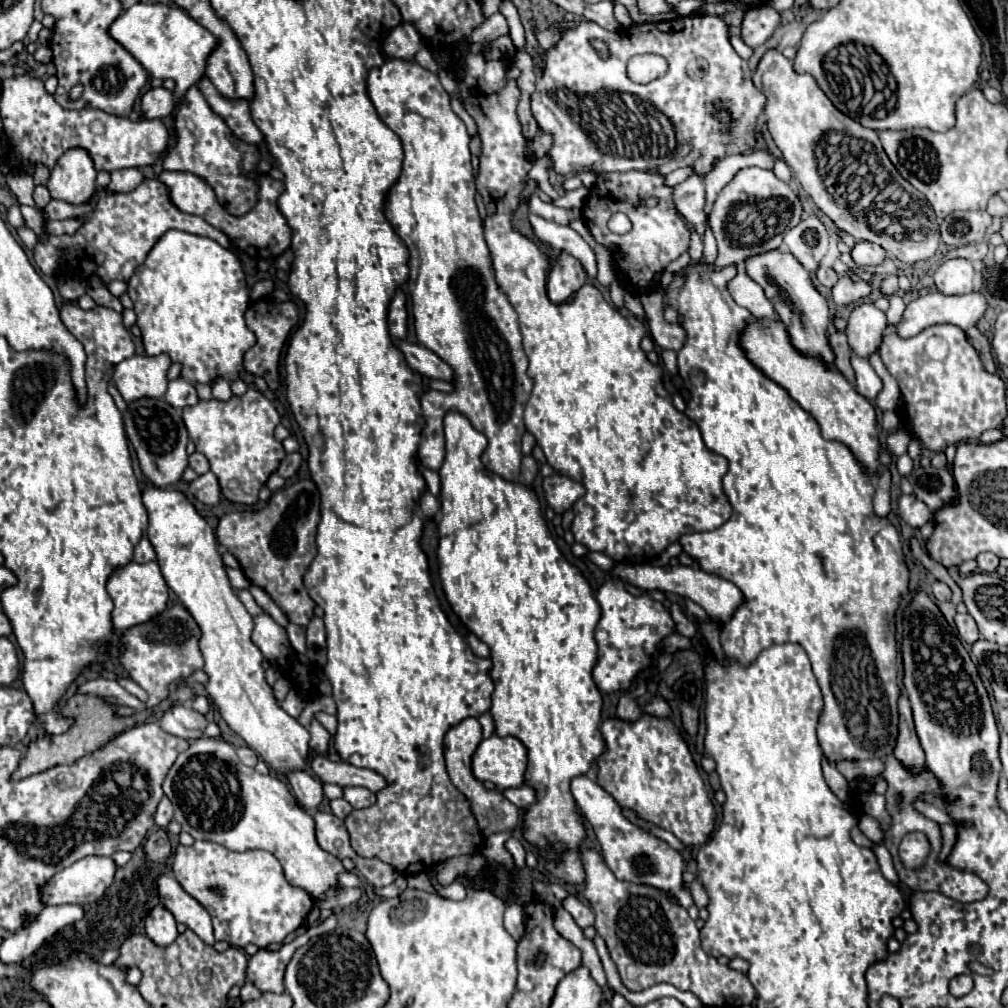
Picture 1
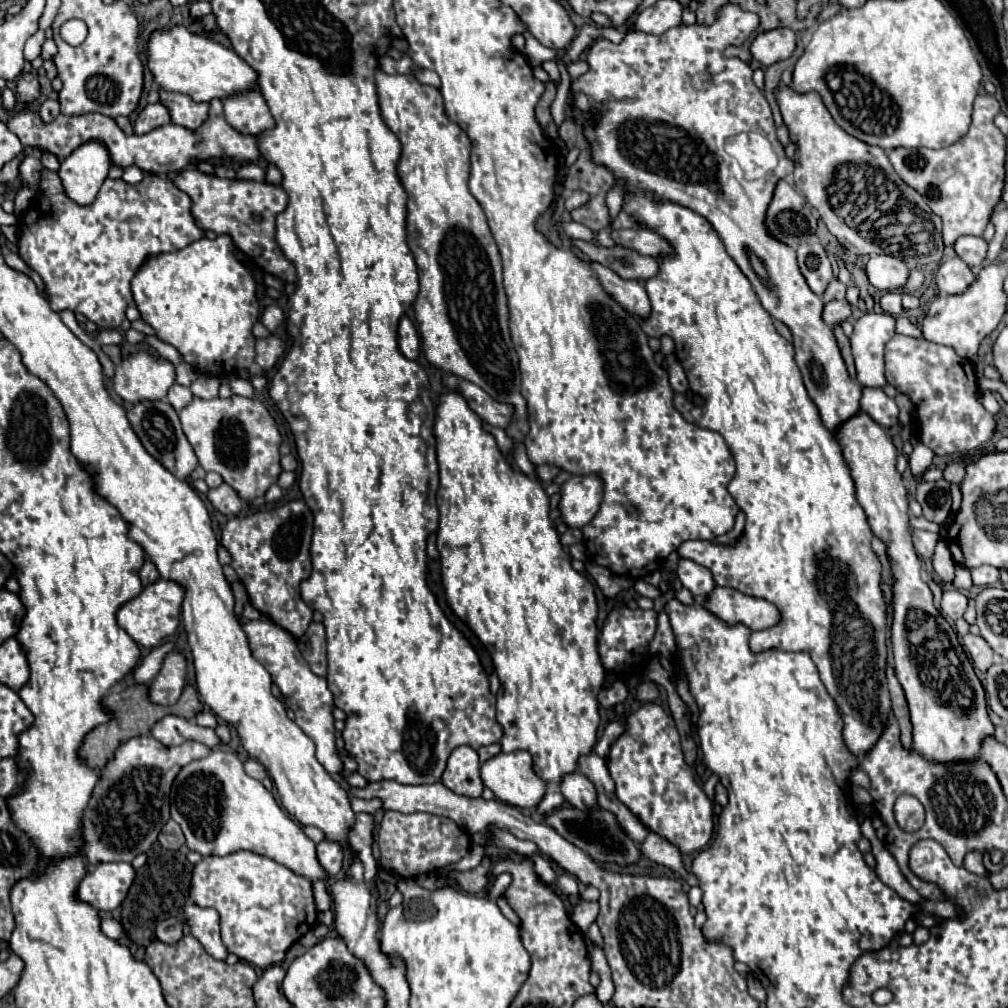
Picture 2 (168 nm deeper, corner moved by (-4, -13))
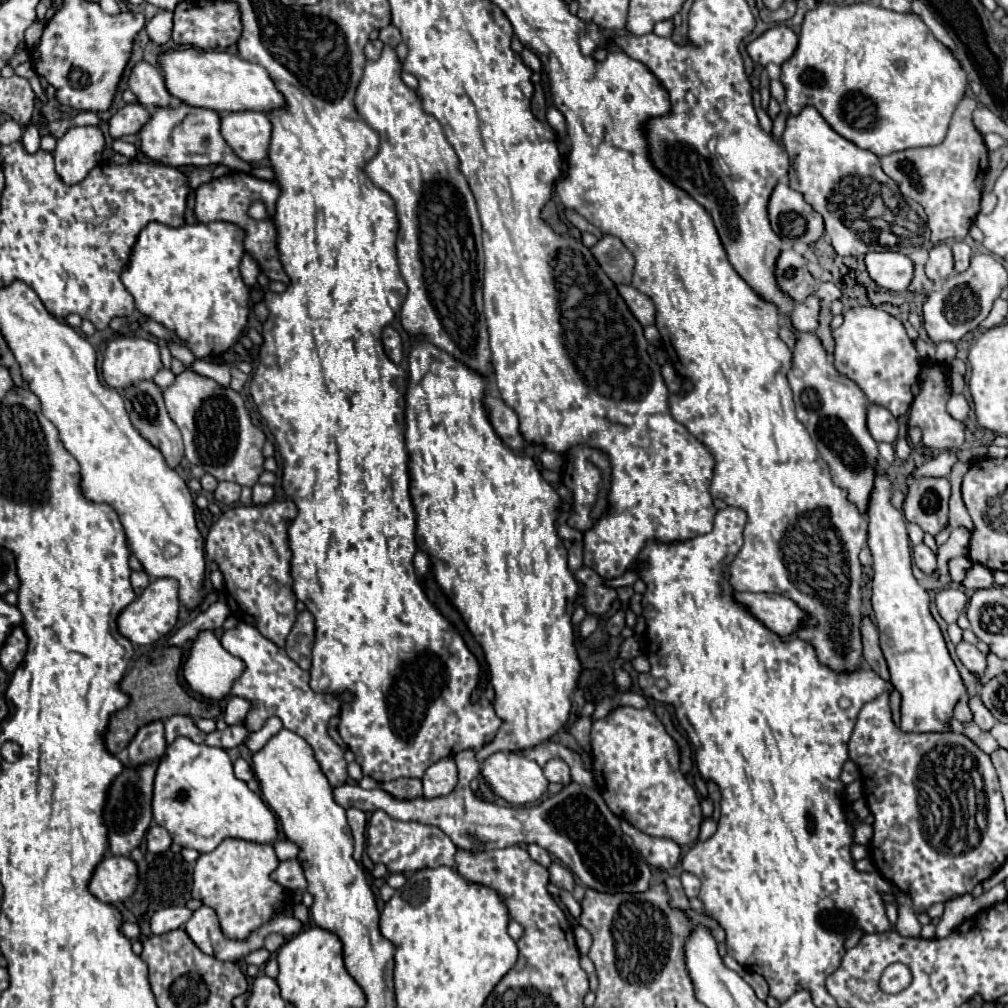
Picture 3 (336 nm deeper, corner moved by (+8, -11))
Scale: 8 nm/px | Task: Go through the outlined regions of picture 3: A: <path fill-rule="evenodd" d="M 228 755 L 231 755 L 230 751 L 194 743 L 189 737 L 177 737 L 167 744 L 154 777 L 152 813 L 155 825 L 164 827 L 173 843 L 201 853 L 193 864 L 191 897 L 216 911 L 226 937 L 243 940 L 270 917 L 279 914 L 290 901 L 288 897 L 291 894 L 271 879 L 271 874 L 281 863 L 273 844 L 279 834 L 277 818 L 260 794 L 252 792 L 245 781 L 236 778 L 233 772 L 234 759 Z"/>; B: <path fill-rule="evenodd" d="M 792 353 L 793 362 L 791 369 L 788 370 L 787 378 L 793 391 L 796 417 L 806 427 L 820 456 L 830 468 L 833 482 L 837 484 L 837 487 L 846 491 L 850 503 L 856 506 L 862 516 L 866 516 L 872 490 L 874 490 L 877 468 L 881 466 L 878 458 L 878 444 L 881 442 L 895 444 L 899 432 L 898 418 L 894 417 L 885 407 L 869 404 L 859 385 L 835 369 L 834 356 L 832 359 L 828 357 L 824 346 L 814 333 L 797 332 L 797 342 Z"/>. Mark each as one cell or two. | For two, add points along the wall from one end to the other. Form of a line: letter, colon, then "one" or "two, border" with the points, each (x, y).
A: two, border (272, 843), (262, 843), (229, 836), (224, 838), (211, 851), (201, 854)
B: two, border (868, 403), (866, 405), (866, 429), (878, 443)

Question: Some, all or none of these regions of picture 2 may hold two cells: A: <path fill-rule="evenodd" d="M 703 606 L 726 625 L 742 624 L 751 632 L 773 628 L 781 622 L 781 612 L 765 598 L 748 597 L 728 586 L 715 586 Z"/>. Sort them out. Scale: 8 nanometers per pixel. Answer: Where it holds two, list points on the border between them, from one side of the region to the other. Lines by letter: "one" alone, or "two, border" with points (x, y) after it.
A: one

